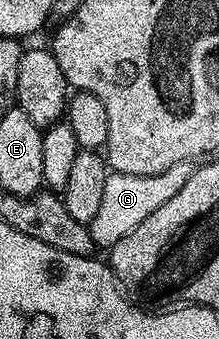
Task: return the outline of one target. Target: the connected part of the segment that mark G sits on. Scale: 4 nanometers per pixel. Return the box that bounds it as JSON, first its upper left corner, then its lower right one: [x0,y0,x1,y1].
[90,160,200,251]

